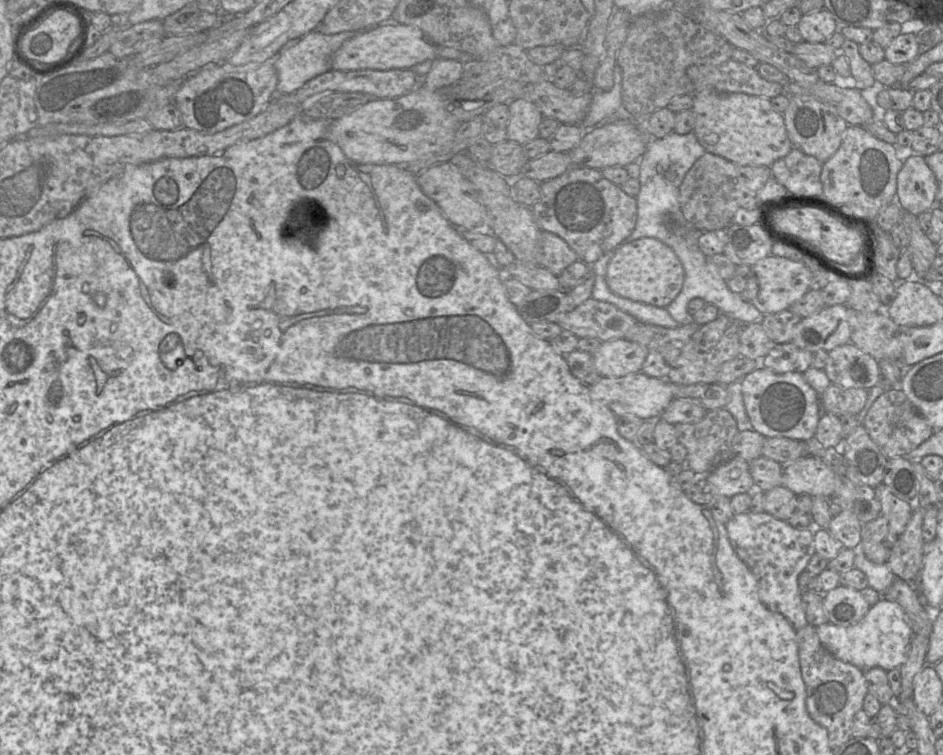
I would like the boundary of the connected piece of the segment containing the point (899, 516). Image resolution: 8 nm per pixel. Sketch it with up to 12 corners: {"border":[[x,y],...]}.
{"border":[[883,482],[874,490],[888,520],[884,543],[891,549],[912,515],[908,501]]}

